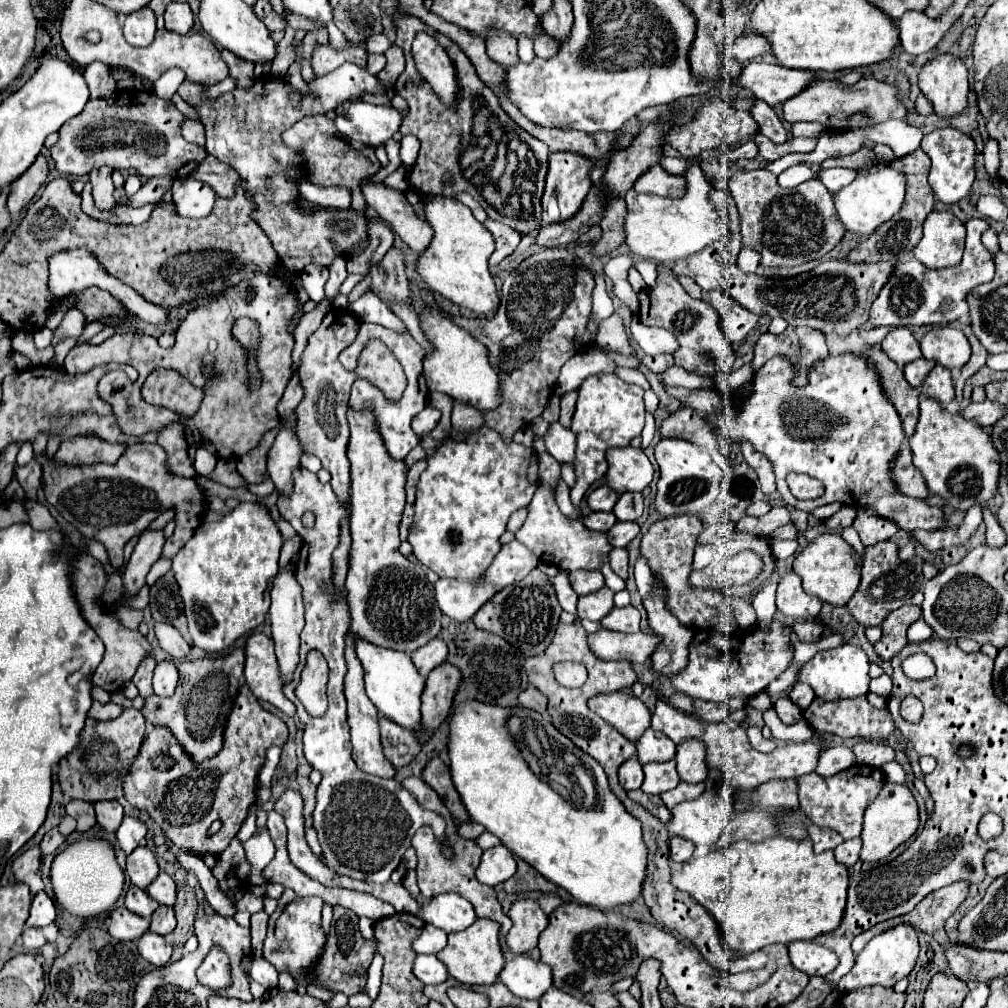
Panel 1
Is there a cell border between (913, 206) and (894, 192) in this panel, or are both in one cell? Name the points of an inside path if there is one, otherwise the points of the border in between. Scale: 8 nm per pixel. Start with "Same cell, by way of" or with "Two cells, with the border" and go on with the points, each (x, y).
Two cells, with the border (860, 239), (869, 238), (878, 226), (893, 218), (900, 211), (904, 203), (907, 184), (905, 174), (901, 170), (892, 168), (890, 165)

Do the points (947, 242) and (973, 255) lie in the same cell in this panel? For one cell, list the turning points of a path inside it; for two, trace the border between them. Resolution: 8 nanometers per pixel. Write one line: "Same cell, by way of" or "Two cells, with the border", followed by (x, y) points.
Two cells, with the border (914, 258), (924, 264), (926, 268), (934, 270), (960, 264), (967, 239), (965, 223)

